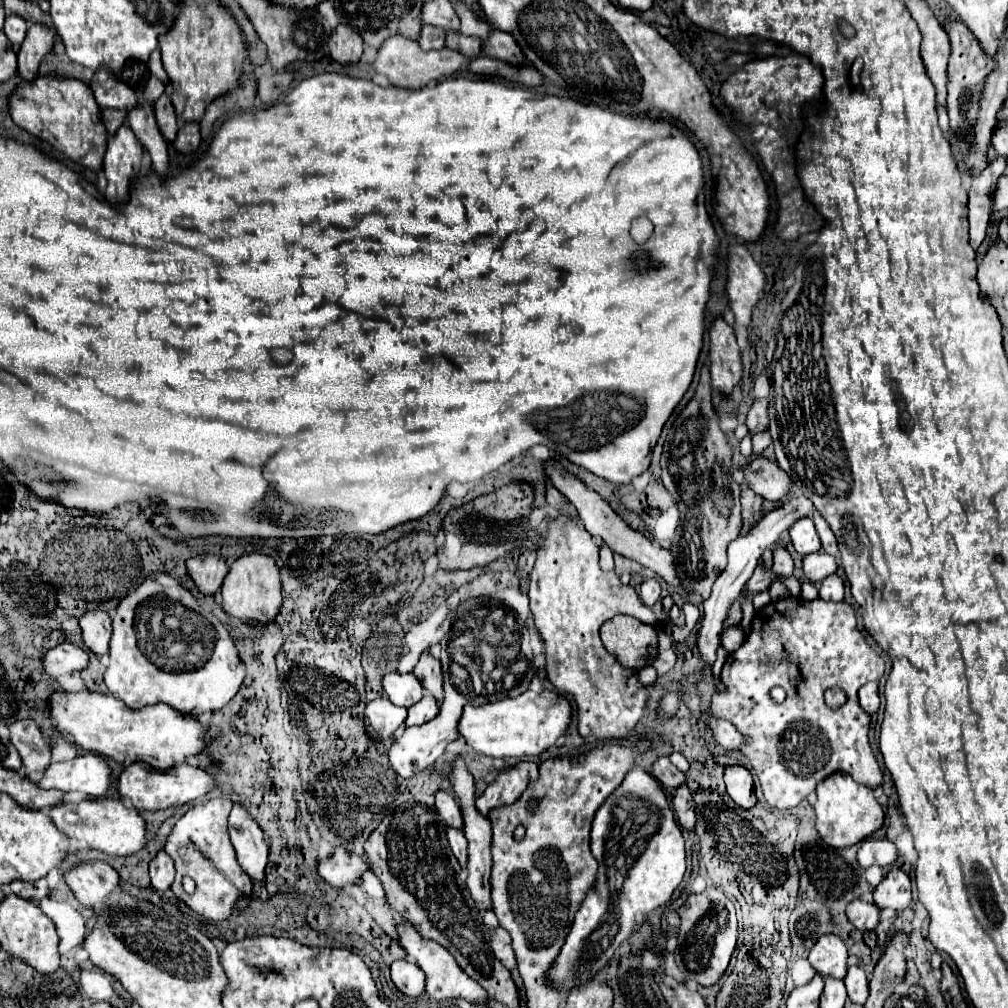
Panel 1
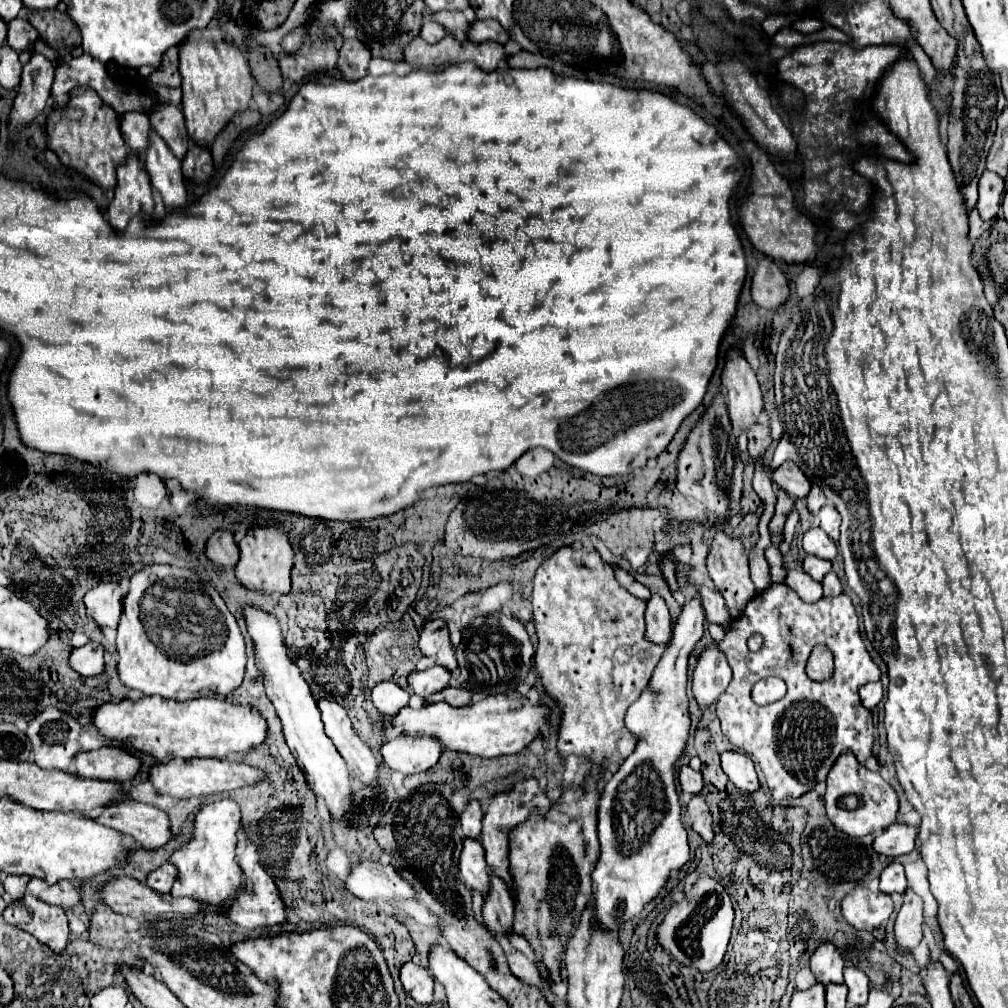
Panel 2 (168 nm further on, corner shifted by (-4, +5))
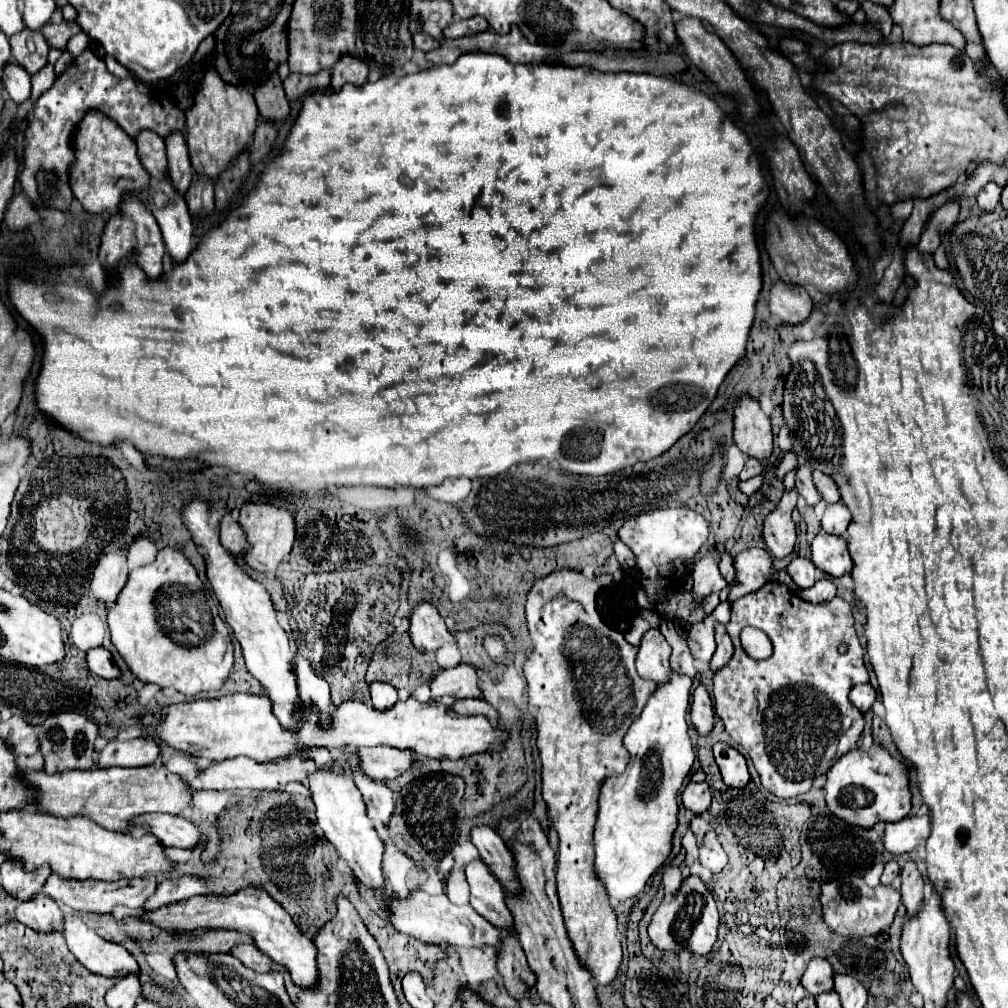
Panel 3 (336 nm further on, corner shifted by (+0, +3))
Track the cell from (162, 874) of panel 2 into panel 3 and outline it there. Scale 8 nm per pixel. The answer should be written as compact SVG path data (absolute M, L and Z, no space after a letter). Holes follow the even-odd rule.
M51 874L49 882L45 884L45 894L51 896L55 902L65 904L73 910L91 910L91 912L111 912L115 906L127 908L141 908L143 902L155 892L155 878L122 879L116 882L101 882L101 880L75 880L63 878L59 874Z

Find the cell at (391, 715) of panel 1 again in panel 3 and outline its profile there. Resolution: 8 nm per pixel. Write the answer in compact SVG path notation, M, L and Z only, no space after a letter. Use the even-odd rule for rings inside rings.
M373 682L369 686L369 692L371 692L371 704L377 710L385 710L397 702L397 690L387 682Z

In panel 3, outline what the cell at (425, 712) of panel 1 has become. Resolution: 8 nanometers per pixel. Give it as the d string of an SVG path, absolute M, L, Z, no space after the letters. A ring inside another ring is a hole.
M475 698L459 700L453 710L455 710L457 714L465 714L465 716L477 716L477 714L481 714L481 716L489 718L491 722L497 722L497 720L499 720L497 710L495 710L491 704L487 704L485 700L475 700Z

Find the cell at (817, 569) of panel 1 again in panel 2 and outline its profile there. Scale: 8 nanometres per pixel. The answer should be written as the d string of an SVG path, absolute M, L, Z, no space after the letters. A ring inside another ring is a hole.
M805 556L803 560L803 570L817 582L823 580L823 576L831 570L831 566L833 566L831 560L821 560L817 556Z

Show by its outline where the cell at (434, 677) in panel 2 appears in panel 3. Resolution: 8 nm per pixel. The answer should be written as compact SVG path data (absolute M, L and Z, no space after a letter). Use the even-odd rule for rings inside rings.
M461 664L457 668L443 670L431 680L433 698L455 696L455 698L483 698L479 688L477 668L469 664Z

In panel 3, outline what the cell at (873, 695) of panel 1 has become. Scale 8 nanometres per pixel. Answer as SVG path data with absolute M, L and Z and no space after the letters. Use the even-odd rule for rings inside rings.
M857 684L851 688L851 694L849 694L849 700L861 710L861 712L867 712L873 702L875 702L875 690L871 684Z

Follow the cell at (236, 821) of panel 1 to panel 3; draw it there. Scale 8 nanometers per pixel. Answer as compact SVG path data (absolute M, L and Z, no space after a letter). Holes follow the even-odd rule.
M247 888L235 892L231 896L223 896L213 900L213 896L195 896L183 900L179 904L169 904L157 908L153 912L143 914L143 920L153 922L165 930L179 930L179 932L193 932L205 928L227 928L237 930L253 936L257 948L273 958L277 964L285 966L291 974L291 980L297 982L301 988L317 986L317 948L315 944L305 938L297 926L293 924L291 916L265 892L259 888Z

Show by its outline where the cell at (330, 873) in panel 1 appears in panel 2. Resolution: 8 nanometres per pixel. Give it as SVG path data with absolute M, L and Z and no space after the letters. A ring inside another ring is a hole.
M361 860L351 866L351 872L345 880L345 888L363 900L413 900L415 896L415 890L399 876L399 872L391 864L385 866L379 860Z

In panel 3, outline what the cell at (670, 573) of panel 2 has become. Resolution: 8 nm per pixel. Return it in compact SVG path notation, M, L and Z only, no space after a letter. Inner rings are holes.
M718 543L715 546L715 549L721 554L721 562L719 562L721 576L727 580L727 584L733 584L733 580L735 580L735 566L733 566L733 558L727 554L721 543Z

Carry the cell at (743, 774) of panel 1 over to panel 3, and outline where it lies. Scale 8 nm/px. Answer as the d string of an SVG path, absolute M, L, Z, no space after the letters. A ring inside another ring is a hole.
M717 742L713 746L713 752L715 752L717 766L721 770L723 782L731 788L745 788L745 784L751 778L749 770L747 770L745 756L739 750L735 750L733 746L725 744L725 742Z

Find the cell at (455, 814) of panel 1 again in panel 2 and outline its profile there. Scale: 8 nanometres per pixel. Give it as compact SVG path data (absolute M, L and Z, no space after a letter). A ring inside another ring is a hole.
M469 800L459 816L459 822L461 822L461 830L465 836L469 838L477 838L481 834L481 816L483 816L483 810L479 806L477 800Z

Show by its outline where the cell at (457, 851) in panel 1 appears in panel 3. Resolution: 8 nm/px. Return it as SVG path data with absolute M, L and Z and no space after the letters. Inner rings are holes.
M473 860L467 864L467 882L471 886L471 906L475 912L493 926L515 934L513 916L505 902L505 890L501 882L489 872L485 862Z

